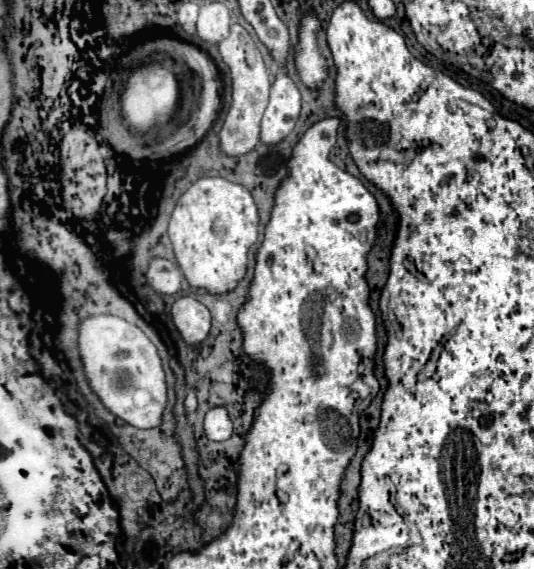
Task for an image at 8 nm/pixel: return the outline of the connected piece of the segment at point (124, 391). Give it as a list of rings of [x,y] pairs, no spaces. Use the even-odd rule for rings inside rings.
[[[96,315],[80,321],[80,355],[90,387],[98,393],[102,403],[126,423],[138,429],[154,429],[162,425],[162,415],[168,403],[166,373],[156,345],[134,323]]]

